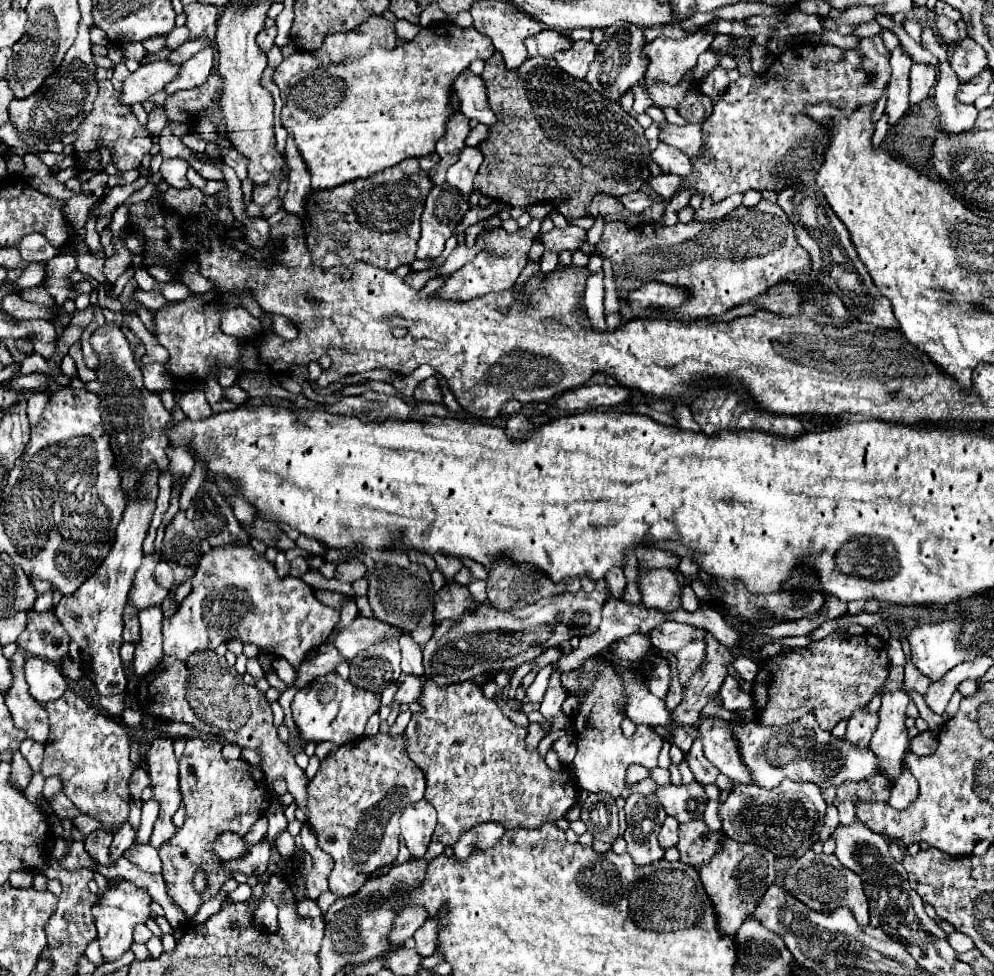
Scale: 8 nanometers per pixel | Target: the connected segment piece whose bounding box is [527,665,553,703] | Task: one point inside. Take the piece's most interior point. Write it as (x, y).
(537, 690)

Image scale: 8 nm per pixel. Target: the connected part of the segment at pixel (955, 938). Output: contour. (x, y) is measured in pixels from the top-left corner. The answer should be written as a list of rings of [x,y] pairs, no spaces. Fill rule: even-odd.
[[[959,931],[947,935],[947,941],[949,941],[949,945],[951,945],[957,953],[965,953],[965,951],[971,951],[971,949],[973,949],[973,941],[971,941],[967,935],[961,935]]]

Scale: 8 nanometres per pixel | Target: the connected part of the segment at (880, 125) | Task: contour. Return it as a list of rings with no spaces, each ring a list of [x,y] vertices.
[[[885,115],[877,121],[877,125],[875,125],[875,131],[873,131],[873,139],[871,139],[872,144],[877,147],[881,145],[883,139],[885,139],[885,135],[887,135],[887,123],[885,123]]]

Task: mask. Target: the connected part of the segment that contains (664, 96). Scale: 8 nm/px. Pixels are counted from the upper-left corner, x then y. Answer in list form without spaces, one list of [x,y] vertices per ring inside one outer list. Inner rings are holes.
[[[691,73],[677,85],[677,87],[665,87],[665,83],[657,83],[653,87],[647,87],[649,95],[653,97],[657,107],[677,107],[677,103],[681,103],[681,99],[687,95],[687,91],[693,89],[693,81],[691,81]]]

